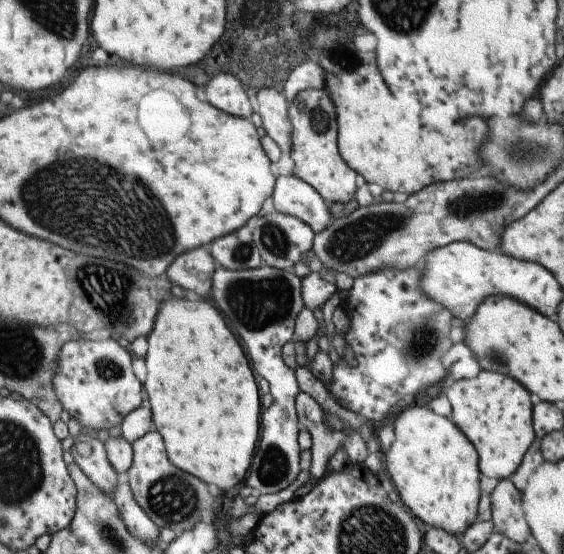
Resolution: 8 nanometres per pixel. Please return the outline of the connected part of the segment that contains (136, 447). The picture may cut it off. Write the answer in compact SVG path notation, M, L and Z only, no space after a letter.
M153 428L133 444L133 465L127 474L135 499L160 527L169 528L178 536L198 526L201 519L214 508L219 494L202 479L184 472L172 464L167 445L159 429Z

